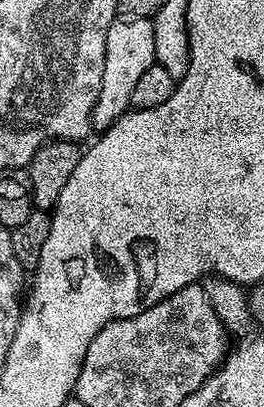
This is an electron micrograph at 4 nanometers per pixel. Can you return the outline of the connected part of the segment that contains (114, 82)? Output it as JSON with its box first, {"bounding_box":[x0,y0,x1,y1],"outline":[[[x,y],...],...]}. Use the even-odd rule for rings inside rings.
{"bounding_box":[91,16,155,130],"outline":[[[145,16],[117,18],[109,26],[109,38],[105,38],[105,74],[101,74],[101,92],[91,115],[92,129],[102,130],[113,126],[131,108],[133,89],[141,74],[155,63],[153,46],[153,26]]]}

